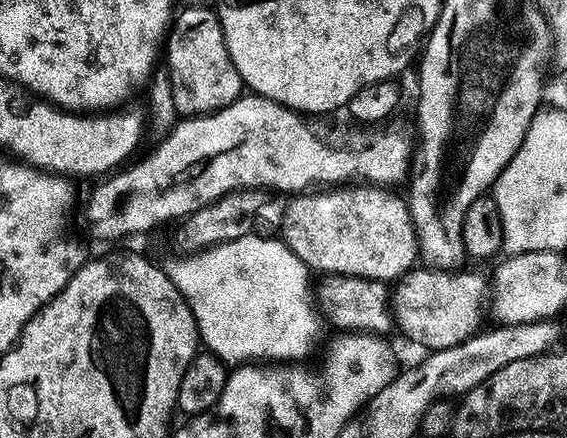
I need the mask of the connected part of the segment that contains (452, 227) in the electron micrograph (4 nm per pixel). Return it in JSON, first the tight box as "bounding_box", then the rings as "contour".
{"bounding_box":[431,37,551,273],"contour":[[[535,37],[529,40],[521,51],[523,58],[521,58],[520,63],[523,66],[519,69],[520,76],[512,94],[507,95],[505,101],[498,105],[498,111],[494,119],[488,122],[483,136],[474,140],[472,144],[473,151],[469,155],[463,177],[457,185],[453,200],[450,201],[447,207],[444,206],[442,208],[441,221],[447,243],[449,243],[449,249],[445,249],[445,253],[437,253],[437,255],[431,257],[431,259],[437,261],[436,270],[453,273],[466,264],[464,261],[467,261],[467,254],[464,249],[463,237],[465,212],[477,197],[486,194],[494,186],[505,165],[516,155],[517,149],[520,148],[521,142],[524,141],[525,133],[528,132],[532,117],[539,110],[539,99],[543,93],[540,72],[546,61],[548,63],[551,51],[548,38]]]}

